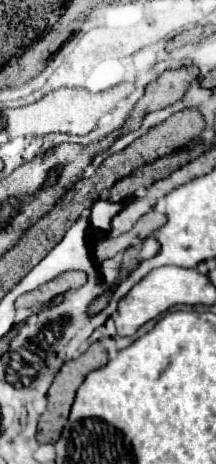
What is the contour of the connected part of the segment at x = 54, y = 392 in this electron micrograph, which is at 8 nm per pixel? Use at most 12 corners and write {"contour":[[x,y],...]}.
{"contour":[[97,341],[65,363],[47,391],[37,441],[55,443],[77,387],[107,363]]}

